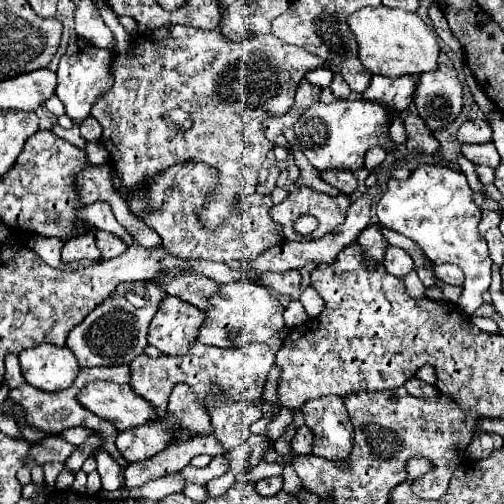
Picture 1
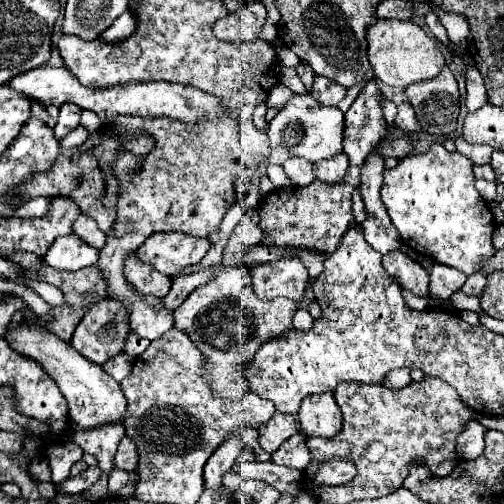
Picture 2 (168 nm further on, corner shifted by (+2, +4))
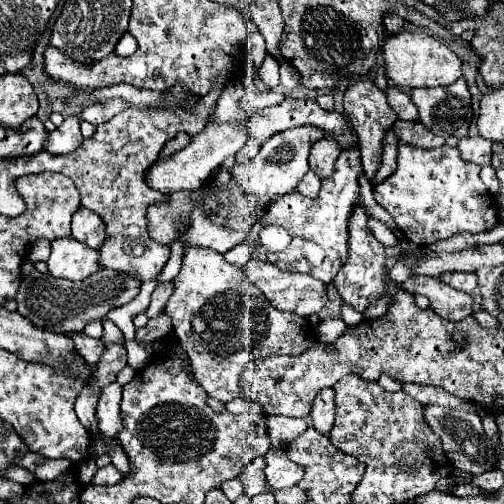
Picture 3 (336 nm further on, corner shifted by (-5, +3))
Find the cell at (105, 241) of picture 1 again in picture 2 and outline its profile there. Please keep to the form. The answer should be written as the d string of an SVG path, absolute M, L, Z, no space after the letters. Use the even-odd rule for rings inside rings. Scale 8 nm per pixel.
M80 214L78 220L74 222L74 234L78 234L80 238L84 238L86 244L94 246L94 248L102 248L104 242L106 242L106 234L98 228L96 220L86 216L86 214Z

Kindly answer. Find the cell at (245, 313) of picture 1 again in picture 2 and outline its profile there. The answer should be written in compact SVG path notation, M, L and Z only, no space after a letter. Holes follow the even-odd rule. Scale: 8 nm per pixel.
M226 266L214 272L214 280L196 288L184 304L174 312L174 326L186 332L208 362L208 380L218 396L240 400L248 392L240 364L250 362L252 354L272 336L280 336L292 328L296 302L286 298L262 300L252 290L250 270L246 266Z

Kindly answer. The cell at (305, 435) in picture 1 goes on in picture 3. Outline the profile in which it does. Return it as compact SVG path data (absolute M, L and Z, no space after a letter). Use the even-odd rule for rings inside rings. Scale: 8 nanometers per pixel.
M271 449L265 455L267 467L265 467L265 481L267 481L267 491L275 493L279 489L289 489L299 483L303 477L303 467L297 463L291 463L287 453L283 449Z

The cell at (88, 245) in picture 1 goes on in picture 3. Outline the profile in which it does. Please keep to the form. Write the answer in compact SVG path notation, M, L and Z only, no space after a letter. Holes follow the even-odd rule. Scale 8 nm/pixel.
M65 237L55 239L51 257L47 259L49 273L69 281L81 281L99 269L99 253L85 243Z

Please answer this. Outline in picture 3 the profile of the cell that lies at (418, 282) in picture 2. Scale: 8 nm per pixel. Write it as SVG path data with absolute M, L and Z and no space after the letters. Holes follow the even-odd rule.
M415 277L417 285L413 289L413 293L421 293L425 297L429 297L431 301L431 309L437 311L441 317L449 319L449 321L461 321L467 315L471 315L473 311L473 297L463 293L463 291L455 291L453 287L447 287L445 283L441 283L435 277Z

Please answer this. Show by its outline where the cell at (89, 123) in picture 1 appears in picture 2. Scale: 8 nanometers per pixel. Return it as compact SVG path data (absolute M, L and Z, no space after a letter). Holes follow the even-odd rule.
M82 112L82 118L80 118L80 124L88 130L88 132L96 132L96 128L102 126L100 122L100 116L98 114L92 114L92 112Z

